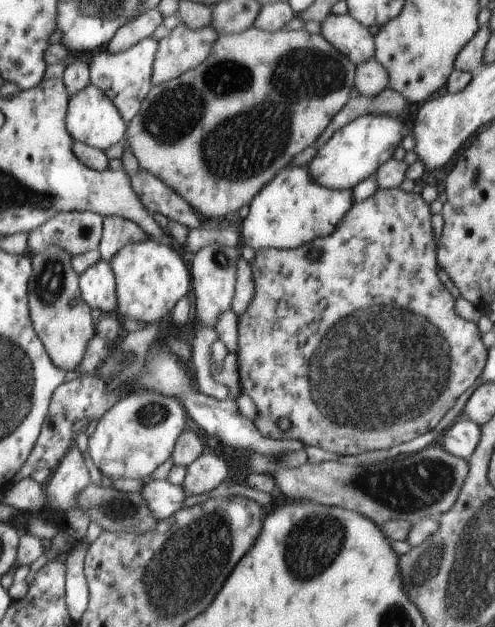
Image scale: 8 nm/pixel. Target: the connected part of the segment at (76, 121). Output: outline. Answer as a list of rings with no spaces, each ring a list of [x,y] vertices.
[[[90,84],[86,89],[71,97],[67,125],[72,139],[103,152],[117,145],[125,137],[125,129],[127,129],[127,123],[121,119],[122,116],[119,115],[120,111],[117,109],[104,91]]]

